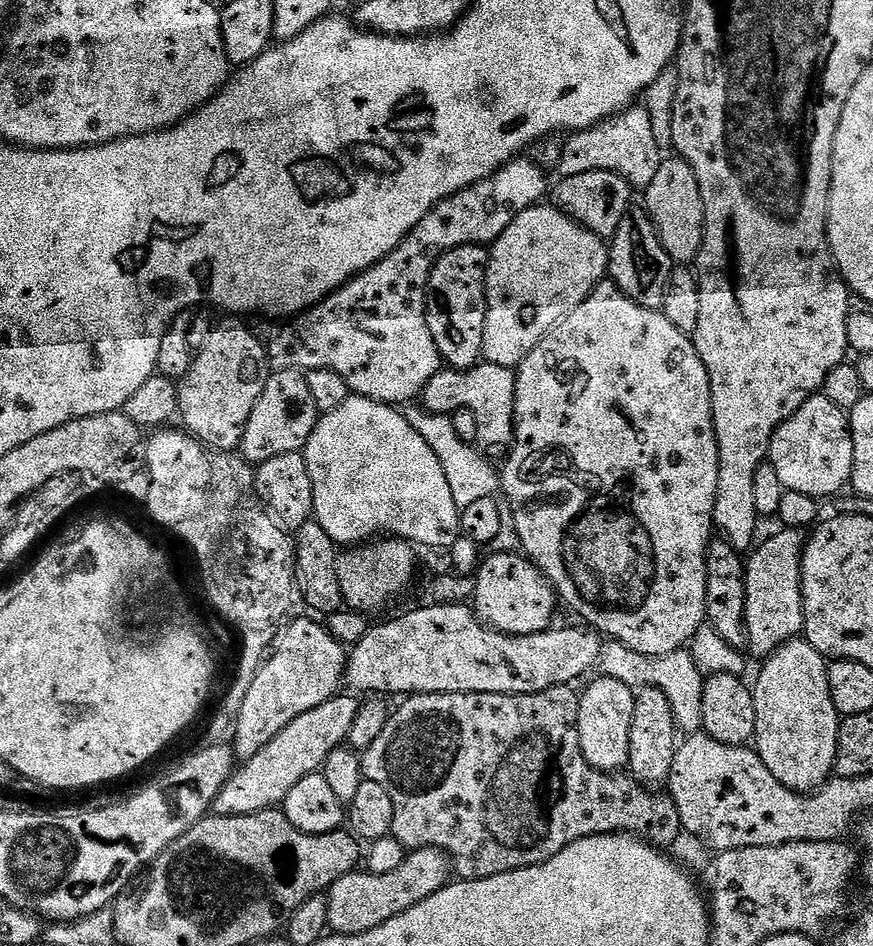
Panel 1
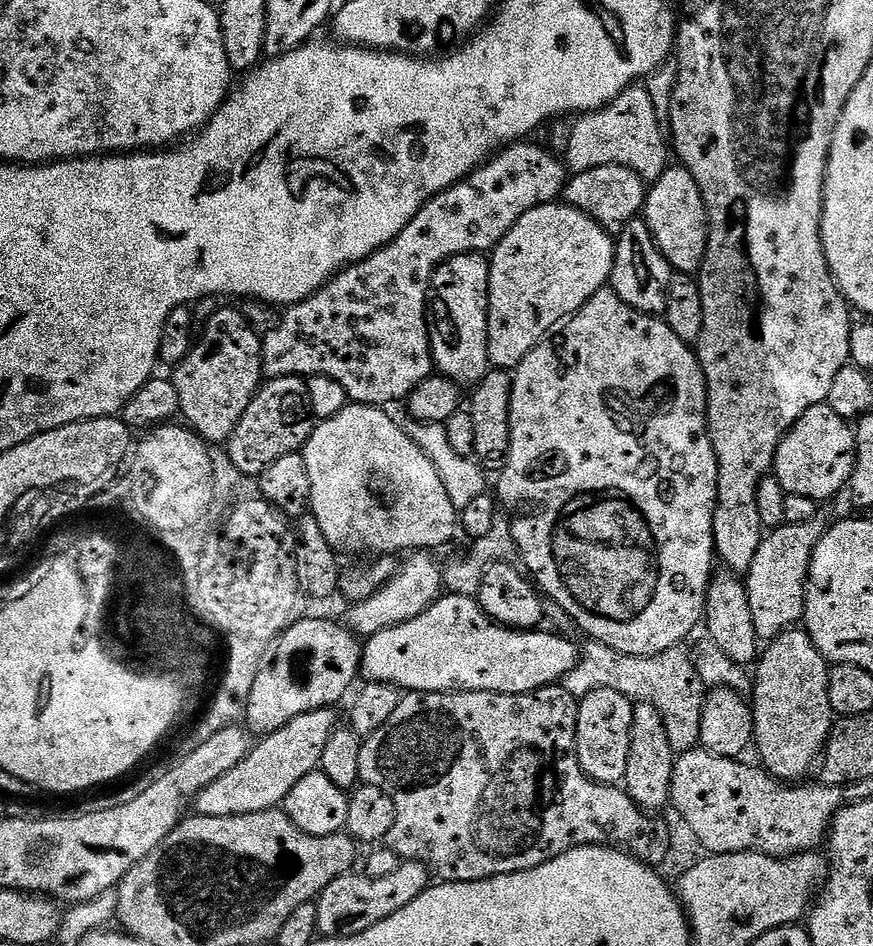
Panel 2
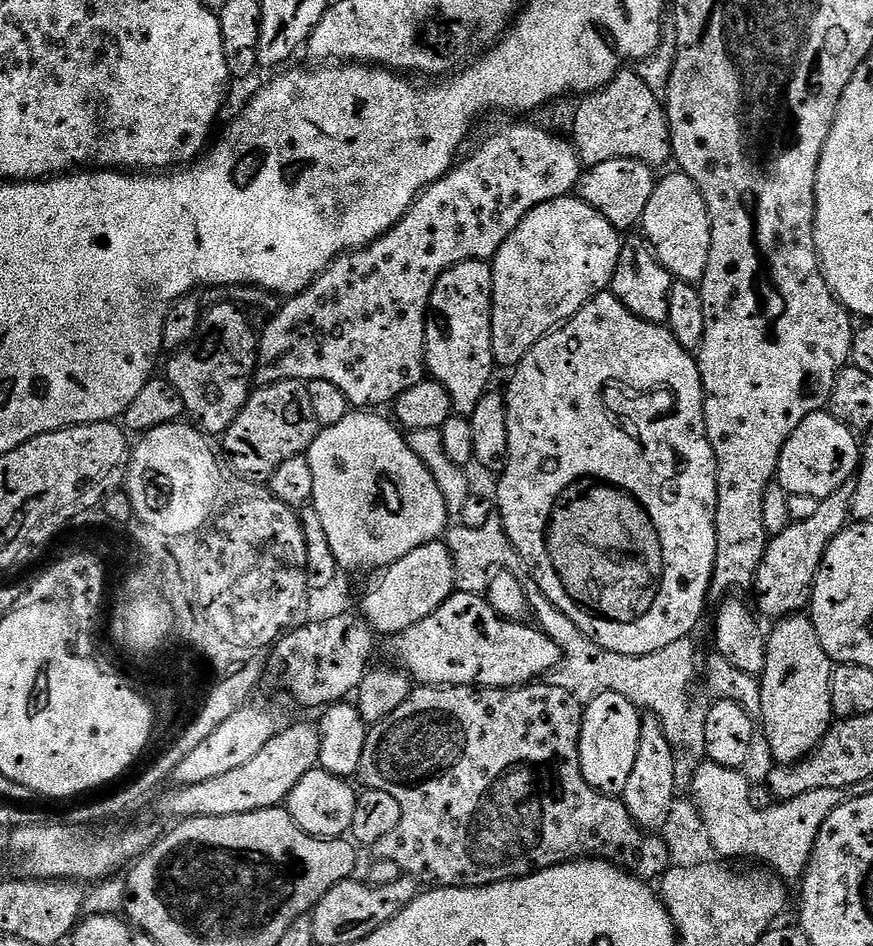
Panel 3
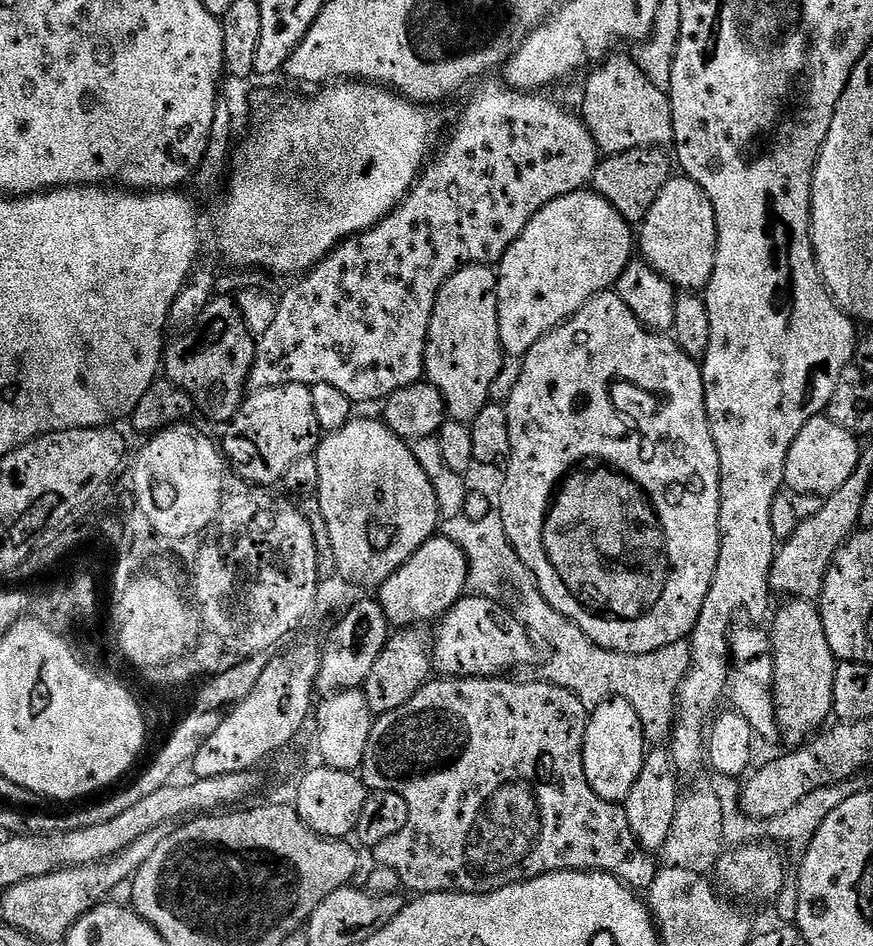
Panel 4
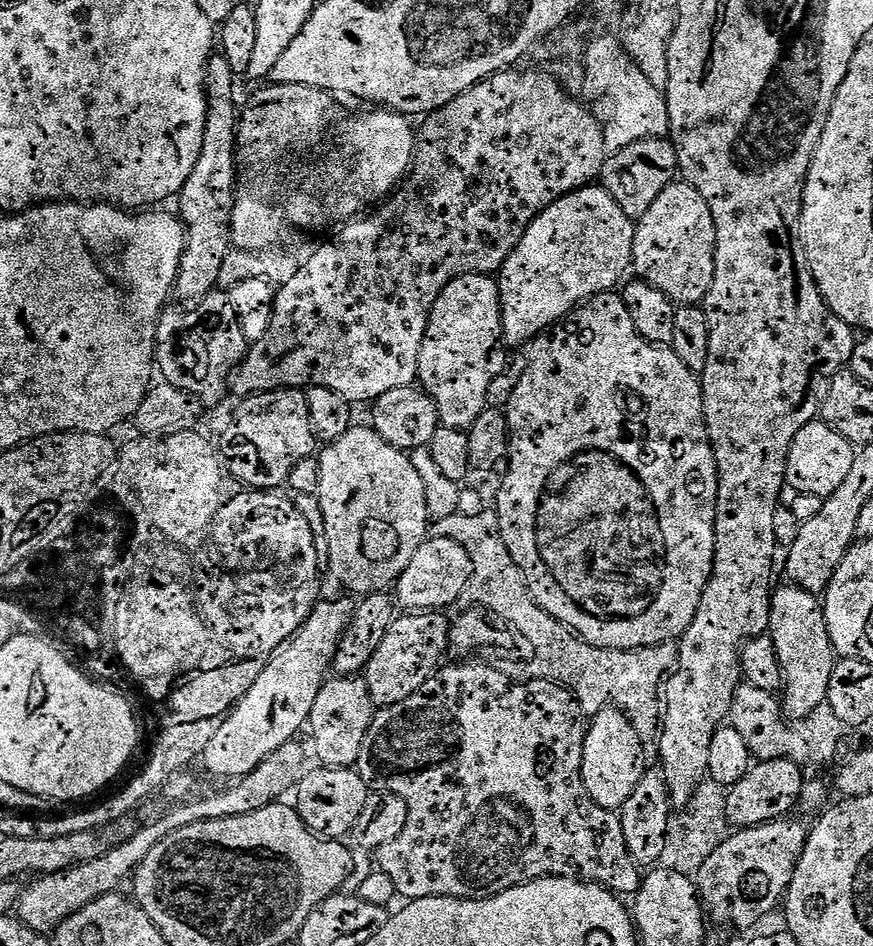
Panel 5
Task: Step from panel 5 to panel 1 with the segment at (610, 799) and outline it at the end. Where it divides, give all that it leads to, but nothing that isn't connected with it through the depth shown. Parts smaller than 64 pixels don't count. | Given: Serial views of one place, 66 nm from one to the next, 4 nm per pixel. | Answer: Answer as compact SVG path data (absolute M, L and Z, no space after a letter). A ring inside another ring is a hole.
M601 674L588 683L578 698L576 733L579 740L579 753L588 757L589 765L597 770L610 770L618 765L617 758L605 756L625 753L629 746L630 722L633 714L635 691L616 676Z

